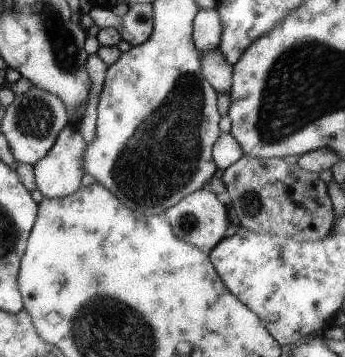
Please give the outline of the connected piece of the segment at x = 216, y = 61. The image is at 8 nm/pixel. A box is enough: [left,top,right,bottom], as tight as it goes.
[200,47,233,93]

